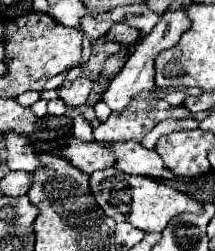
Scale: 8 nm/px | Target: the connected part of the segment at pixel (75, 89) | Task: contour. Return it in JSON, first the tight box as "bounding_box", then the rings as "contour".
{"bounding_box":[58,76,92,106],"contour":[[[80,76],[72,82],[64,82],[60,88],[58,88],[58,94],[60,98],[68,104],[68,106],[80,106],[86,102],[88,94],[92,92],[92,80],[88,76]]]}

